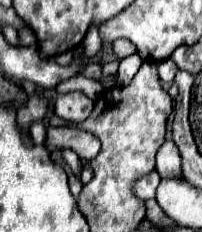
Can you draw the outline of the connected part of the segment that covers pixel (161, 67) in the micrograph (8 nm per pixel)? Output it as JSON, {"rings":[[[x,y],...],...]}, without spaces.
{"rings":[[[164,59],[164,61],[156,63],[156,69],[158,69],[158,75],[160,75],[162,83],[172,83],[174,75],[178,71],[178,67],[176,67],[176,63],[172,59]]]}

